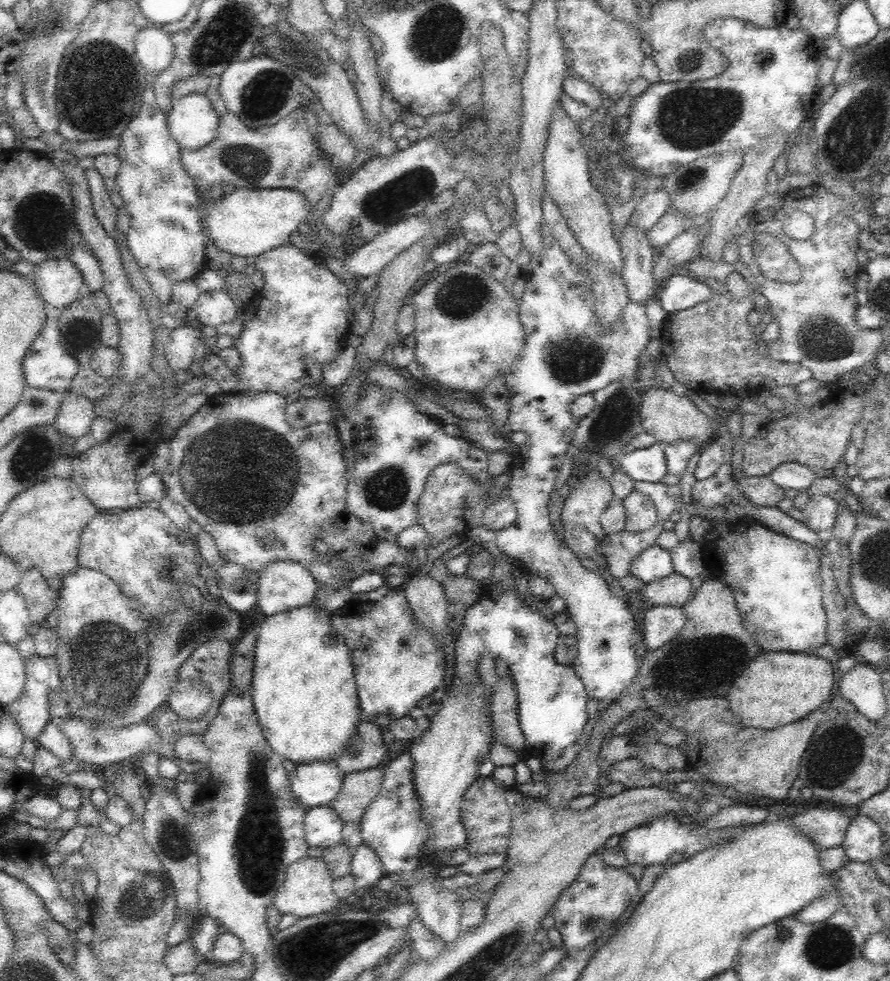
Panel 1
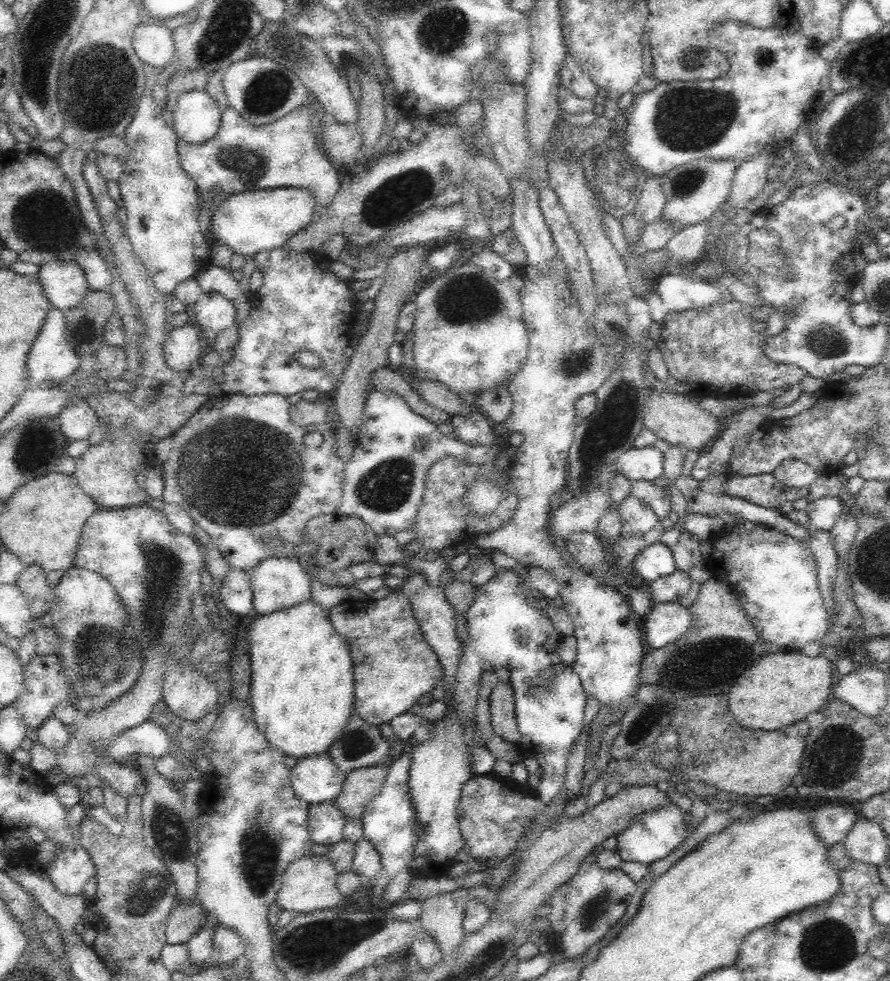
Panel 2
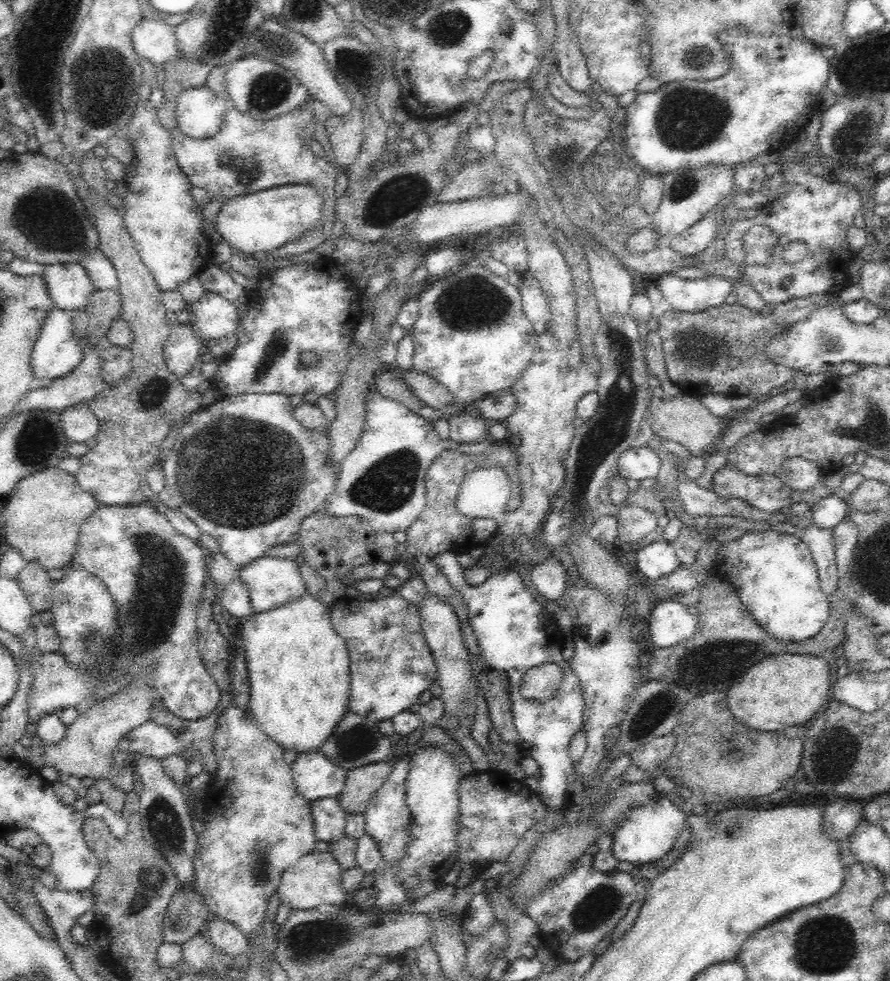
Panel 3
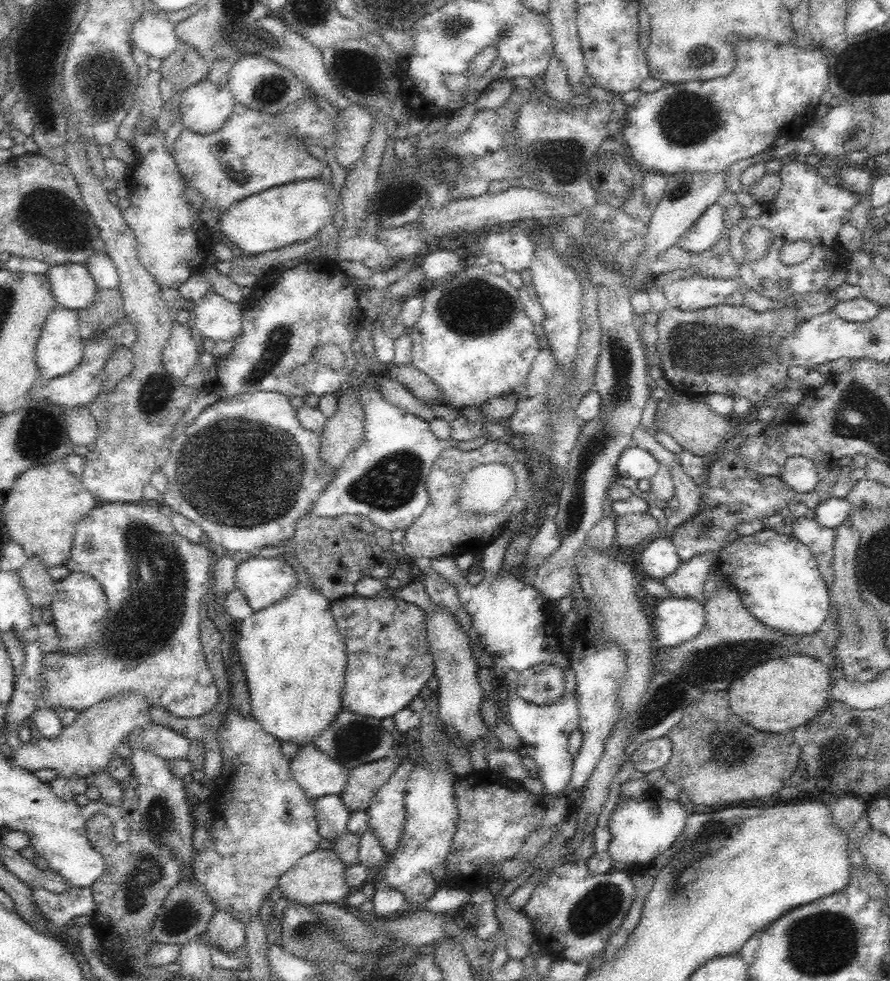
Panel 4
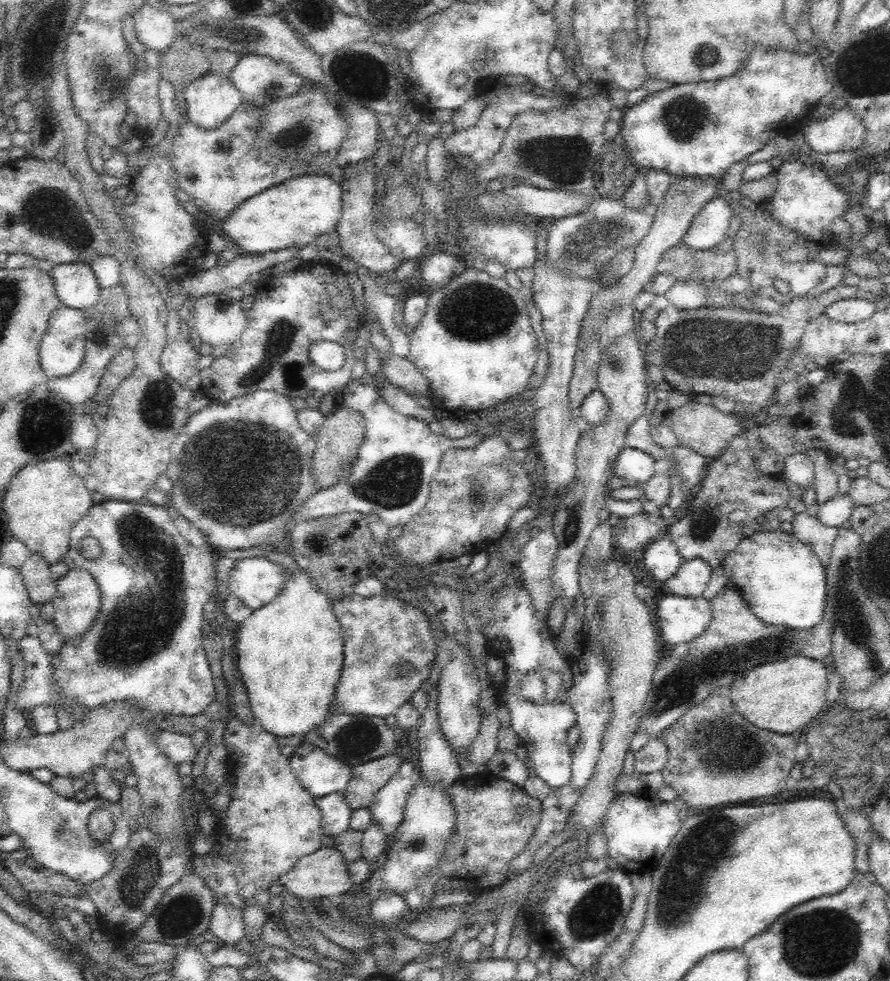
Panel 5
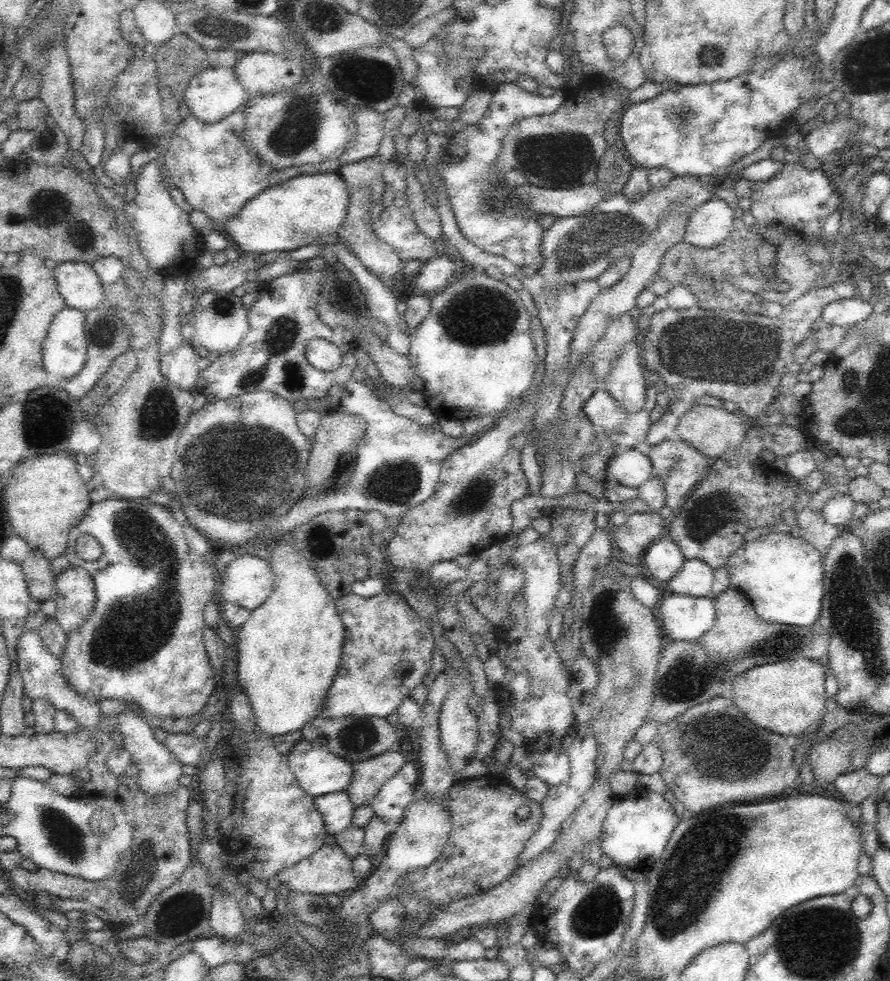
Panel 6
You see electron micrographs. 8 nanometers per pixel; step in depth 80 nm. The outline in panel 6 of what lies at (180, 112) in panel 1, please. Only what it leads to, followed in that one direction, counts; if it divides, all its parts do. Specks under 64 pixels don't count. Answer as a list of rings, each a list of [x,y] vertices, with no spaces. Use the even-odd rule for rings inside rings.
[[[210,66],[206,70],[200,70],[196,76],[192,77],[183,94],[183,101],[188,105],[192,116],[199,118],[202,122],[218,122],[242,105],[246,107],[250,100],[251,96],[244,85],[240,84],[233,66],[232,68]]]

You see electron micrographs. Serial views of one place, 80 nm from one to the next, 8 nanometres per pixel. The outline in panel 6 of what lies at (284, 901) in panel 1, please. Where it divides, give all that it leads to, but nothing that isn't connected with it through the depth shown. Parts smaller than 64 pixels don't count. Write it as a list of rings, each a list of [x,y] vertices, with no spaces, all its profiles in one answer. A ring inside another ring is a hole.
[[[337,844],[322,845],[319,850],[295,866],[282,870],[277,876],[279,884],[284,883],[291,891],[306,894],[336,894],[360,886],[352,871],[352,859]]]

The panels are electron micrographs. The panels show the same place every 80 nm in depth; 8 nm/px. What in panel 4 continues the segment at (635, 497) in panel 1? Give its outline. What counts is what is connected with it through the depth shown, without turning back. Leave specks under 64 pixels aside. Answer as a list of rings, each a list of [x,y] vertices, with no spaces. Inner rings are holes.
[[[648,511],[617,515],[615,541],[622,548],[632,548],[663,535],[662,525]]]

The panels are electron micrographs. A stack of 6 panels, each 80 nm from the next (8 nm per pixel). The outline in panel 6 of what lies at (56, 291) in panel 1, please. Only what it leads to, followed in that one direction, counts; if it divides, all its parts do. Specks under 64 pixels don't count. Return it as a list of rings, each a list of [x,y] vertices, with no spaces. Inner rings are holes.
[[[86,262],[53,264],[57,289],[68,307],[90,312],[102,305],[103,284],[93,266]]]

